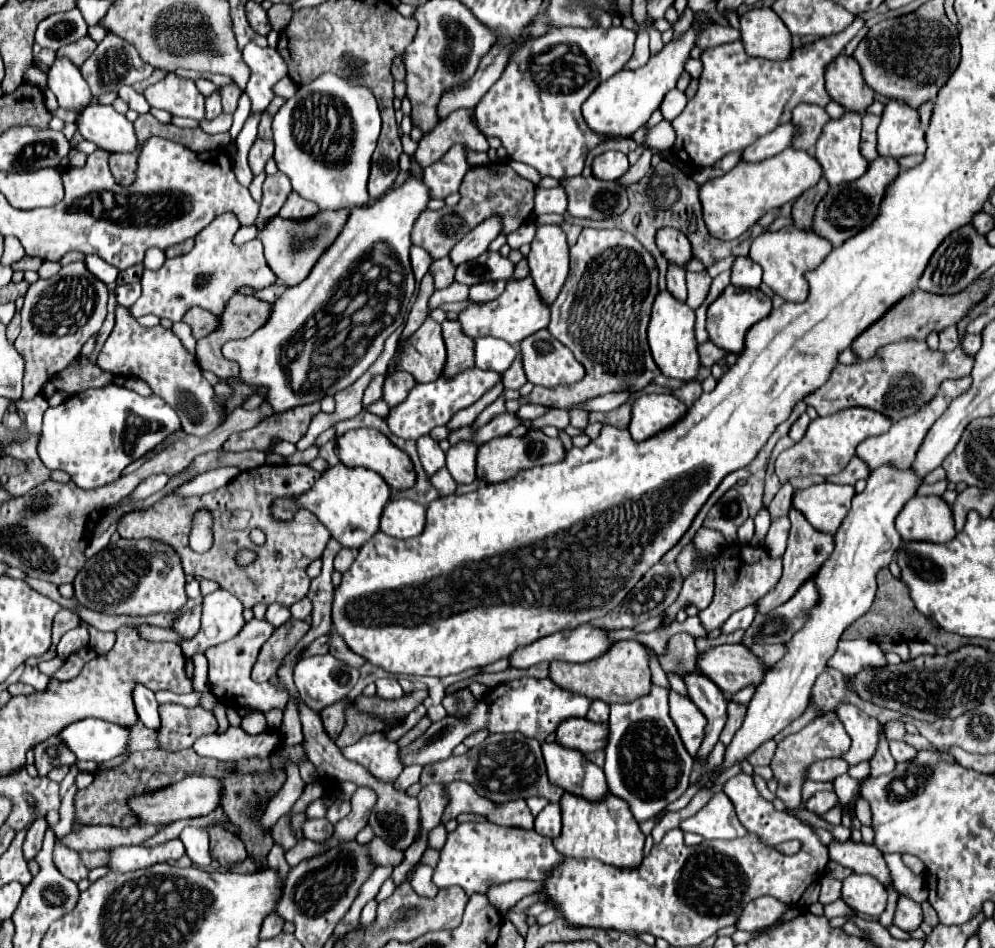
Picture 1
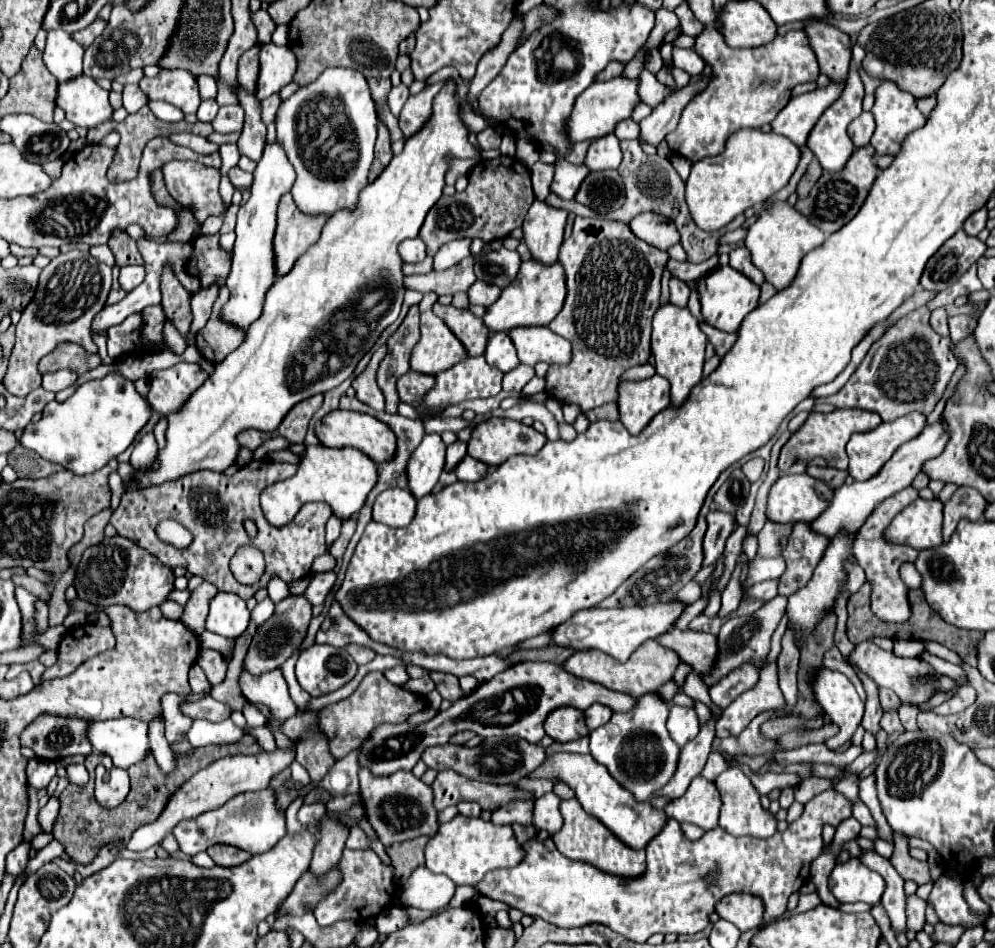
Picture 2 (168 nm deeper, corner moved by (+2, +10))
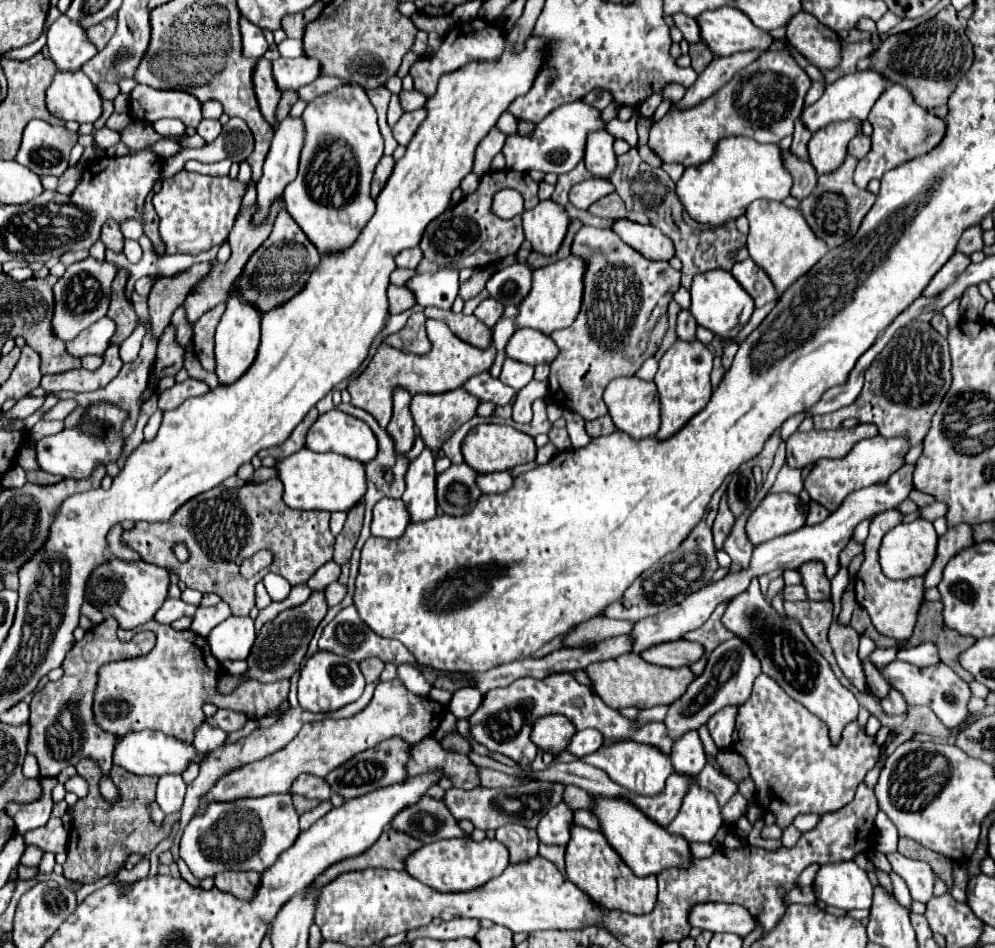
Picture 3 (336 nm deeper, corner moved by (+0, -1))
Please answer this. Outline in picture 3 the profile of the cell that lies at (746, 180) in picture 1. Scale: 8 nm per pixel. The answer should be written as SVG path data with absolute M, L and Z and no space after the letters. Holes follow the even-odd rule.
M751 137L719 139L715 155L709 163L685 169L677 181L677 197L685 211L699 223L723 225L737 219L755 199L783 201L791 189L791 175L783 167L781 149L777 145L757 143Z

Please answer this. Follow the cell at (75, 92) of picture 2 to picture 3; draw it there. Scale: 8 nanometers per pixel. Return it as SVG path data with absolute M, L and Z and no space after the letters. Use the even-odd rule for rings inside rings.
M83 71L57 73L47 89L47 109L63 121L95 123L101 117L101 97Z

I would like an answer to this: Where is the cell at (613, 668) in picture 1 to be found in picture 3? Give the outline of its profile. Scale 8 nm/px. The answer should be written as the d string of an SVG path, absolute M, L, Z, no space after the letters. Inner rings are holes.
M621 655L609 661L601 661L595 663L593 667L587 667L587 675L593 683L593 691L613 709L621 709L621 707L639 707L639 709L647 709L647 707L655 707L655 705L669 705L675 699L679 699L689 683L695 679L693 671L689 667L679 667L679 669L671 669L671 667L659 667L659 665L651 665L647 661L643 661L639 655Z

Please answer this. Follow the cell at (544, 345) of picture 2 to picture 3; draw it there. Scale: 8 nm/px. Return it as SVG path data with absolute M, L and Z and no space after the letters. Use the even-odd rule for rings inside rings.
M517 329L511 339L507 341L505 347L507 357L527 363L527 365L541 365L541 363L551 363L559 349L553 343L553 339L549 339L549 335L543 335L541 331L535 329Z

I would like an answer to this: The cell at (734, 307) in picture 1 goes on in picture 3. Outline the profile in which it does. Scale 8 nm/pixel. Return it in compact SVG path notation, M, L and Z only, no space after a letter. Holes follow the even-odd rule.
M715 269L715 271L707 271L703 275L695 275L693 283L691 283L691 315L695 317L697 325L713 331L715 335L733 339L749 321L751 313L753 313L753 299L743 291L743 287L739 287L739 283L733 279L733 275L729 271L723 269Z

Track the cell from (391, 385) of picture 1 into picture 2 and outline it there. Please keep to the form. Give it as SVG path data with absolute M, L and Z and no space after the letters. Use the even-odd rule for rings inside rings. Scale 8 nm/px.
M409 370L405 376L401 376L397 380L397 392L399 392L401 402L417 406L421 402L421 396L433 386L433 380L435 380L435 376Z

